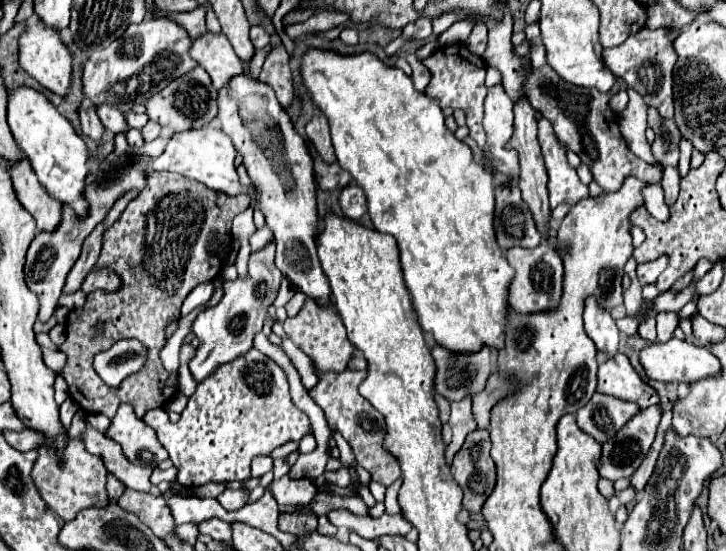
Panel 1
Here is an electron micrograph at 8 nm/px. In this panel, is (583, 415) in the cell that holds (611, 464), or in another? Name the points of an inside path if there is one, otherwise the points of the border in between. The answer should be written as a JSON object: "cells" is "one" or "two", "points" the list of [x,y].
{"cells":"two","points":[[601,446],[611,441],[616,436],[616,433],[622,427],[625,427],[626,423],[641,410]]}

